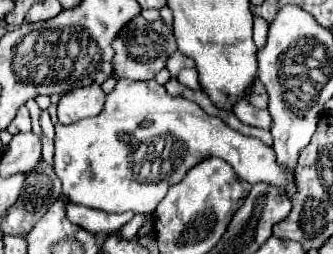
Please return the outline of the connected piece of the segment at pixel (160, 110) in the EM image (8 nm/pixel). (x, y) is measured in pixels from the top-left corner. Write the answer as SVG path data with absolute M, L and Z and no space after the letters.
M119 80L115 90L107 96L105 108L99 116L79 120L69 126L55 124L55 132L57 136L55 136L53 168L59 180L63 182L63 194L73 204L81 204L81 206L89 206L89 208L97 208L113 214L121 214L121 212L153 214L157 204L165 198L167 190L173 184L179 184L185 172L189 172L195 164L211 156L217 156L229 162L237 172L237 176L247 180L249 184L269 182L283 190L295 184L295 178L275 162L275 152L271 146L265 146L257 138L249 138L235 132L219 116L207 114L199 104L191 100L185 100L181 96L169 96L165 86L157 84L155 80L145 80L145 82Z

